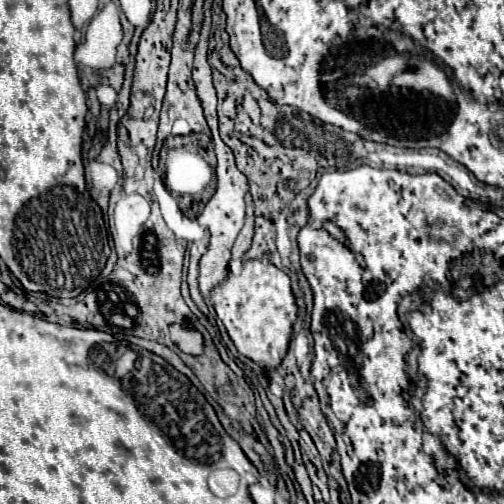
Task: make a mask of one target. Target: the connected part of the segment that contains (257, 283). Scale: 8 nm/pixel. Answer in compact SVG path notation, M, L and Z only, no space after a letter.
M251 259L243 263L239 275L219 283L209 293L209 299L239 353L265 369L277 367L281 363L289 349L291 327L297 319L297 305L287 273L269 261Z

